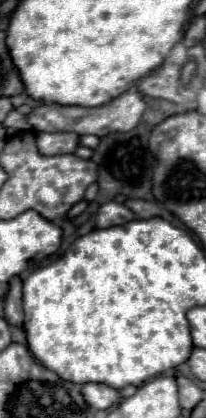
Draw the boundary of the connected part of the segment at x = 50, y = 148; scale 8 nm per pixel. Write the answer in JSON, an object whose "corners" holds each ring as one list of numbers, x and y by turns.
{"corners":[[36,133,36,147,42,155,74,153,78,147,76,133]]}

